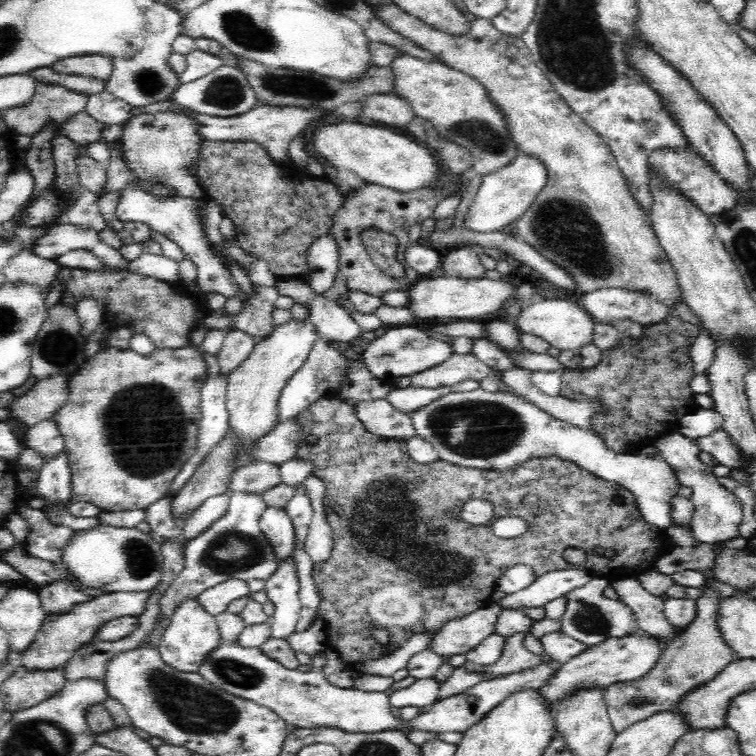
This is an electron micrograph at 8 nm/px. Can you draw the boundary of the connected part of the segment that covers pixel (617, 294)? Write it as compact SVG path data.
M601 288L582 296L582 308L596 323L632 319L644 326L662 322L671 315L668 305L642 291L626 288Z

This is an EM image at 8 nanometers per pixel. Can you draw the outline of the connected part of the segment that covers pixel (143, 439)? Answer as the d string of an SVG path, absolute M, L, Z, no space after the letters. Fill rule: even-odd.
M108 344L93 357L85 359L81 367L69 377L69 395L66 404L63 404L54 416L54 421L58 423L58 429L64 437L64 452L68 455L68 461L70 461L72 472L70 502L72 505L78 502L91 503L106 512L146 510L154 502L165 498L169 494L176 476L180 473L186 461L194 454L197 447L199 424L202 418L201 390L204 383L209 379L206 372L208 372L206 360L204 360L203 354L198 351L197 347L193 345L177 349L161 348L154 350L152 354L140 355L138 351L130 348L120 349Z

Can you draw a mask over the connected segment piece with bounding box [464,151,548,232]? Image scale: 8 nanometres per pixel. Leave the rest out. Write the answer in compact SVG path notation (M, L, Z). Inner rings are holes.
M519 151L510 164L483 175L475 199L464 216L465 226L476 232L512 230L516 220L532 206L537 194L545 187L547 175L541 160Z

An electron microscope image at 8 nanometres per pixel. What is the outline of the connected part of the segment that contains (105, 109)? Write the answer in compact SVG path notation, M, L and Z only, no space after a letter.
M104 90L89 95L85 111L94 119L107 124L123 124L131 118L132 105Z

